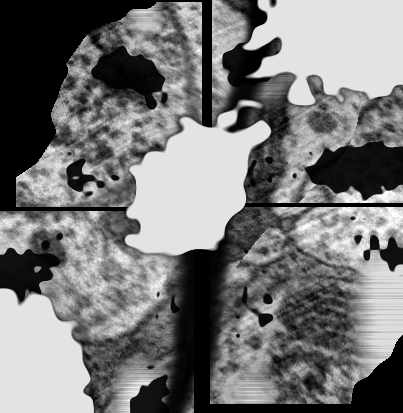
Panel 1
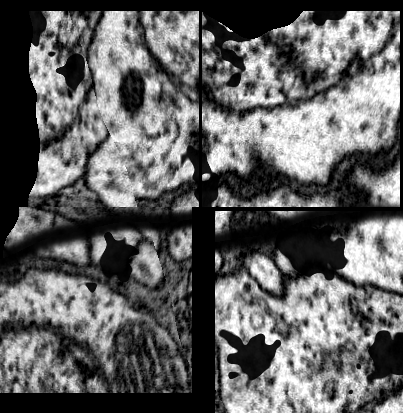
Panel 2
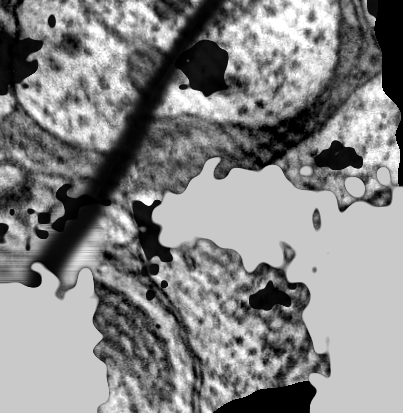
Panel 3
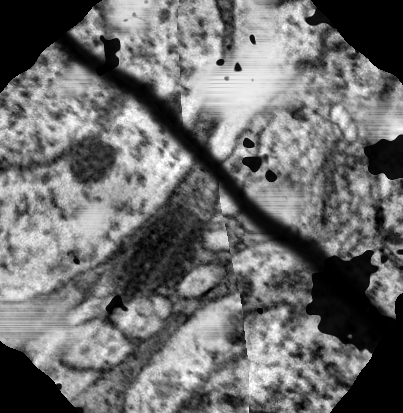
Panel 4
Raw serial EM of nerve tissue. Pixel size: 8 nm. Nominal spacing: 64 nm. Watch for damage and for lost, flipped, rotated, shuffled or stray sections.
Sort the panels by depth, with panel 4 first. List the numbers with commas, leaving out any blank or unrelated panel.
4, 3, 1, 2

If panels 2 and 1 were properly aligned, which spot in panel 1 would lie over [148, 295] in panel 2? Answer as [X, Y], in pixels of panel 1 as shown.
[267, 283]

